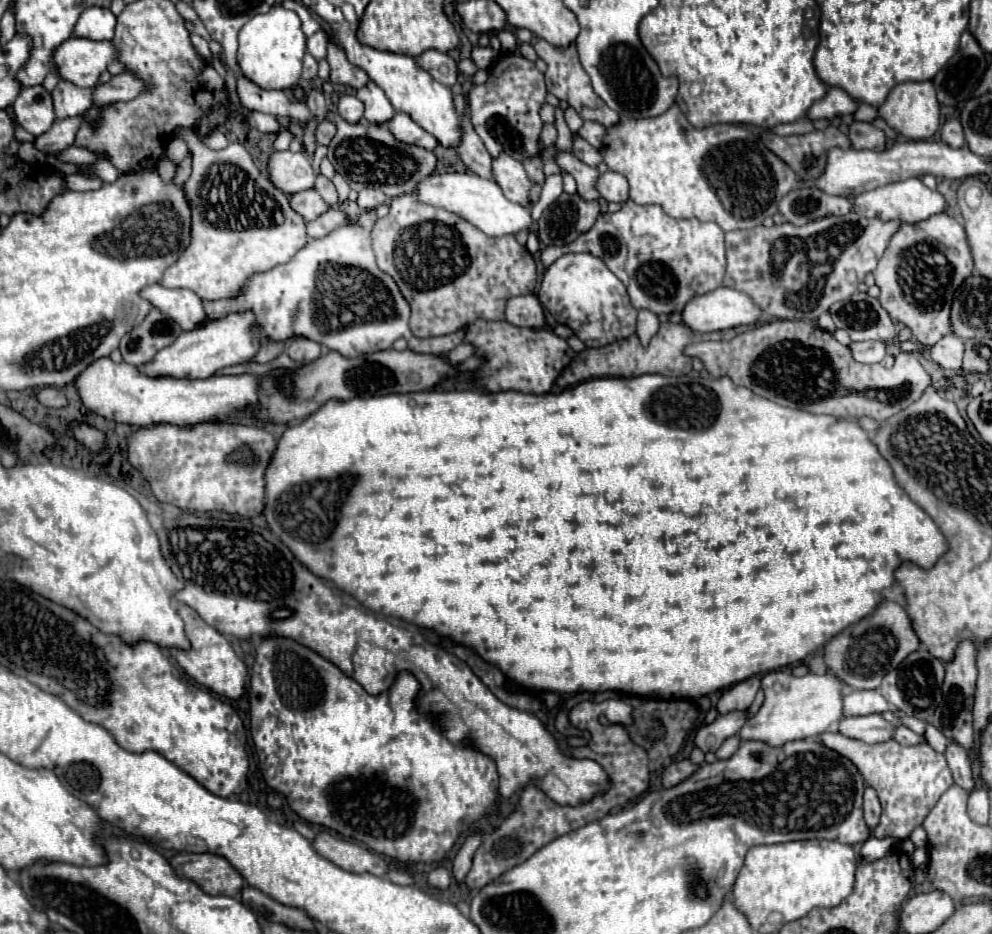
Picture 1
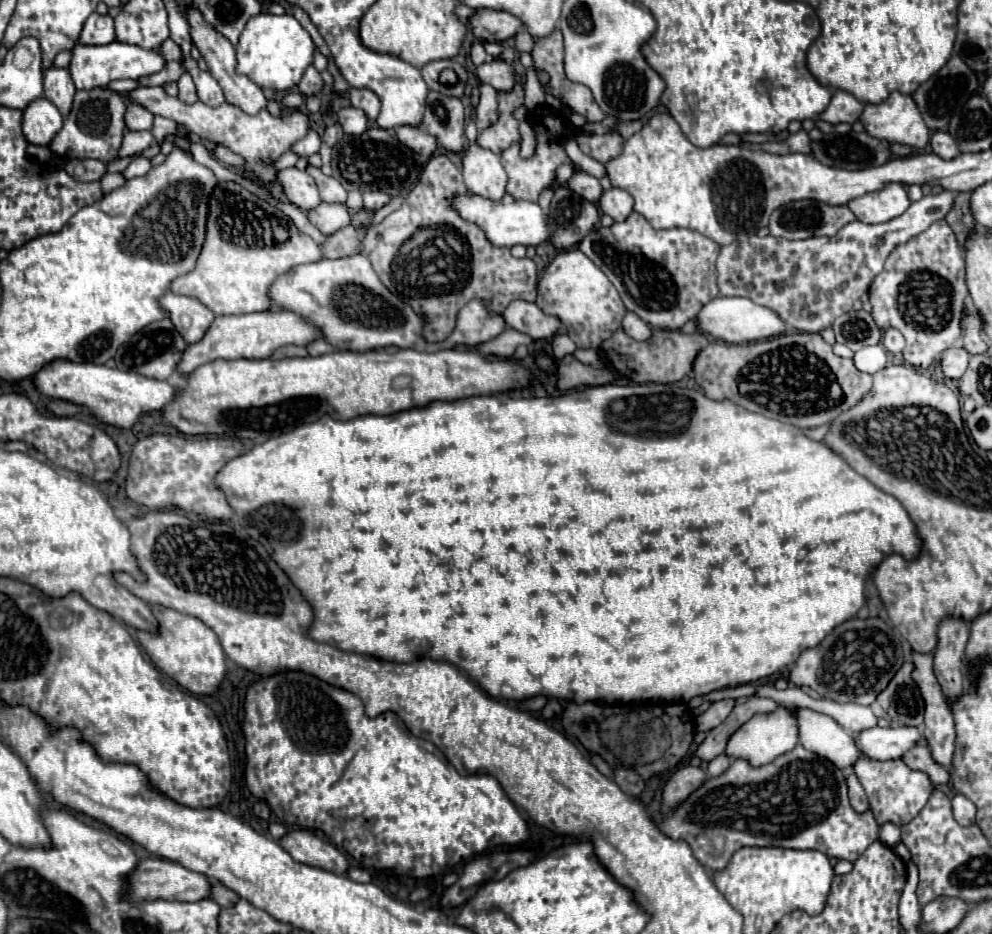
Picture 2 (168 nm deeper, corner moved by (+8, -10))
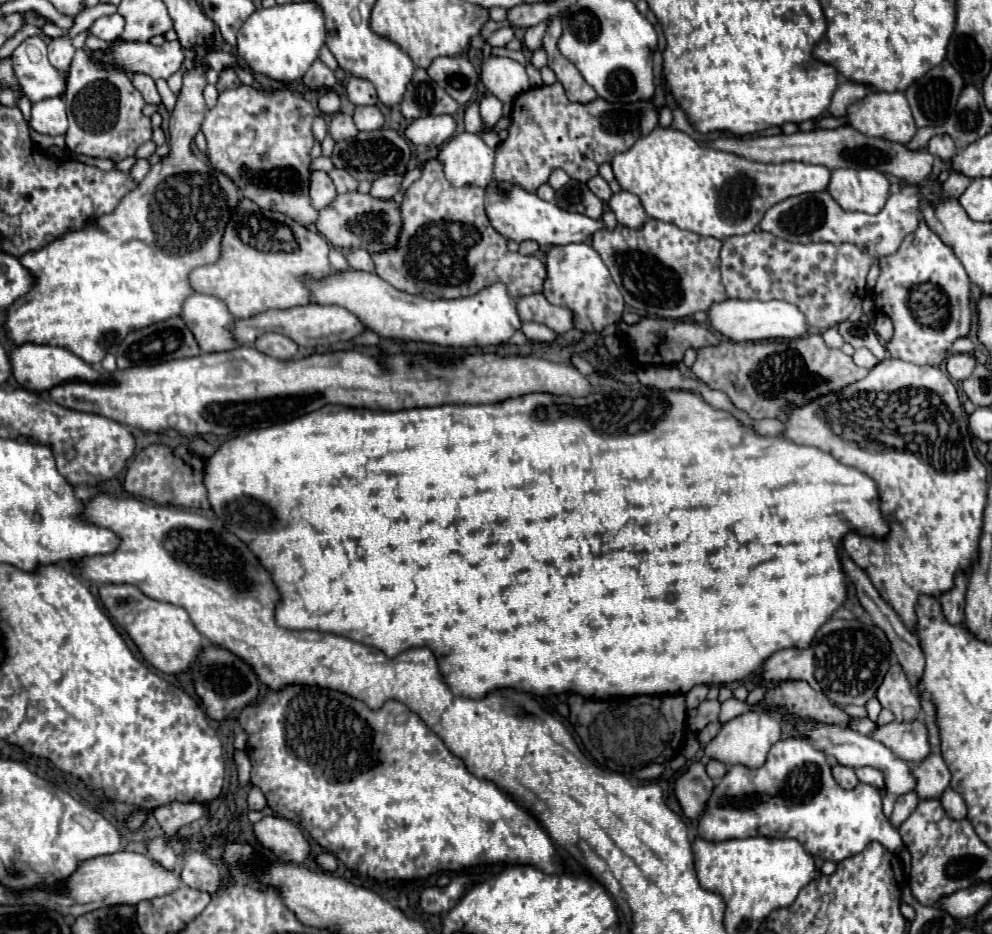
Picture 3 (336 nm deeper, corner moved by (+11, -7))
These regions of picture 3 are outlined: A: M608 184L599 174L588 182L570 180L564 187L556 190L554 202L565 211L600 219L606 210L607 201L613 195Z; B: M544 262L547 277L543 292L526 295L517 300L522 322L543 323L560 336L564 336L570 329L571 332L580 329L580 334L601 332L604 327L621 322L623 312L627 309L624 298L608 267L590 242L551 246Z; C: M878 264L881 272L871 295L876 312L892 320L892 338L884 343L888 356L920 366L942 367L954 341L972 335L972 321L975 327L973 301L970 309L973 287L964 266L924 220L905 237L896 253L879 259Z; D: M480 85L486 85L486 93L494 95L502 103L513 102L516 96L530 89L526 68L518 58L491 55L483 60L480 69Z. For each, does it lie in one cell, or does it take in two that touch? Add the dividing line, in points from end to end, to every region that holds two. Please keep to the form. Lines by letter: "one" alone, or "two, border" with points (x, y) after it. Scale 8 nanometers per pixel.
A: two, border (587, 182), (587, 187), (605, 205)
B: two, border (543, 292), (543, 295), (549, 302), (567, 306), (572, 311), (574, 330)
C: one
D: one

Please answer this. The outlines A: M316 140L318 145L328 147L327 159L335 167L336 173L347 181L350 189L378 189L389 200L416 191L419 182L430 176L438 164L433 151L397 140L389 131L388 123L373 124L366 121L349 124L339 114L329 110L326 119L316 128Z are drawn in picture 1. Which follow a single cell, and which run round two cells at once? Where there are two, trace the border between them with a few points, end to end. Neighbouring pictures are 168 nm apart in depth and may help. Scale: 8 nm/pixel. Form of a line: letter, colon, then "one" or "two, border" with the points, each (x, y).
A: two, border (326, 119), (328, 118), (335, 124), (334, 136), (327, 144), (328, 146)

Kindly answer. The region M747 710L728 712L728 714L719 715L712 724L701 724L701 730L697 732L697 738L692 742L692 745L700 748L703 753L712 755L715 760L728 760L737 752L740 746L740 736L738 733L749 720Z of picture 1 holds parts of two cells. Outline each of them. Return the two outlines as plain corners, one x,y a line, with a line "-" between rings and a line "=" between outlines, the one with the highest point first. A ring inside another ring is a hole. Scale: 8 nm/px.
747,710
728,712
719,715
712,724
701,724
701,730
697,732
697,738
692,745
700,748
703,753
712,755
731,736
738,735
749,720
=
735,735
731,736
731,738
727,738
723,744
716,750
714,754
712,754
715,760
728,760
737,752
737,749
740,746
740,736

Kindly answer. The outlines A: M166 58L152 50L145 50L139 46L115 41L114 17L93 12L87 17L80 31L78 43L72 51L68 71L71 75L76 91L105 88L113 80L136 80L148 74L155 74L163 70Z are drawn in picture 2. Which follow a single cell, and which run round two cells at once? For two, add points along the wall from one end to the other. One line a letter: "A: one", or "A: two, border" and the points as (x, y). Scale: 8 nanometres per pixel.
A: two, border (114, 41), (100, 45), (78, 43)

